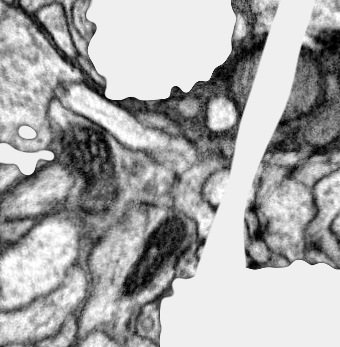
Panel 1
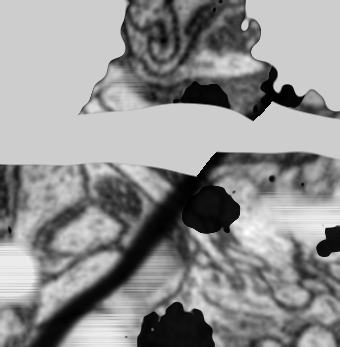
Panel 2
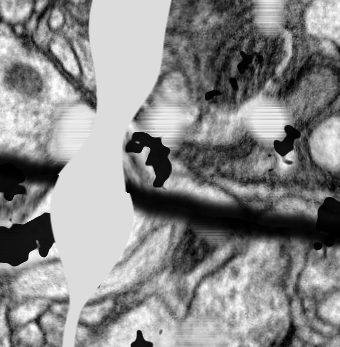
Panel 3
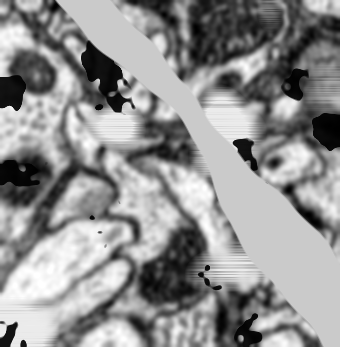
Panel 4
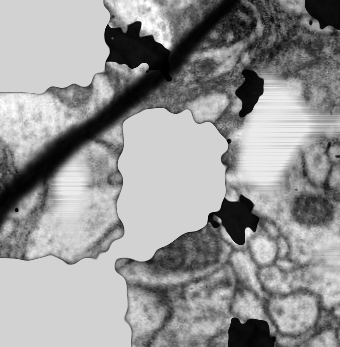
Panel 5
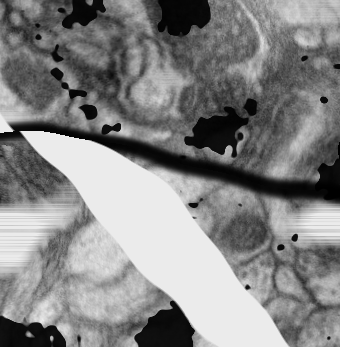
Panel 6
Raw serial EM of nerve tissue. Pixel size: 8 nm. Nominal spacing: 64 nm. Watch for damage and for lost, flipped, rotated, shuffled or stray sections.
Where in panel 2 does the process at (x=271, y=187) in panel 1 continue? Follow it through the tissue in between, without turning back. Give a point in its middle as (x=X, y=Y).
(x=255, y=231)

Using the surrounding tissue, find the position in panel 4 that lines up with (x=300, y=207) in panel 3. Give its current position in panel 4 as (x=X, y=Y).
(x=301, y=144)

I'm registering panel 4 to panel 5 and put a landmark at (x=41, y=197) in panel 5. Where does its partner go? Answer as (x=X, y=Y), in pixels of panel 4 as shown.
(x=44, y=222)

